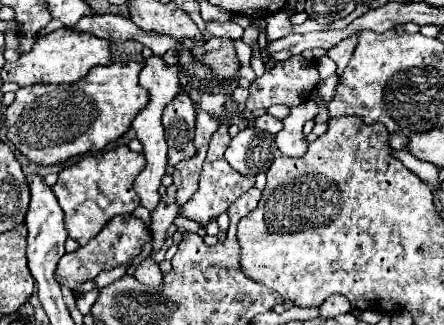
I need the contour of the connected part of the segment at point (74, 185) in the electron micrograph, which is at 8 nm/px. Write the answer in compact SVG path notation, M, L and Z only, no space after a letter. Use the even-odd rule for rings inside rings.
M120 145L116 149L110 149L98 155L82 157L78 163L64 167L52 191L56 193L58 203L64 209L68 235L80 245L86 245L92 237L100 233L100 229L112 217L132 213L140 203L136 199L132 183L136 175L144 169L144 165L146 165L144 155L130 151L126 145Z

